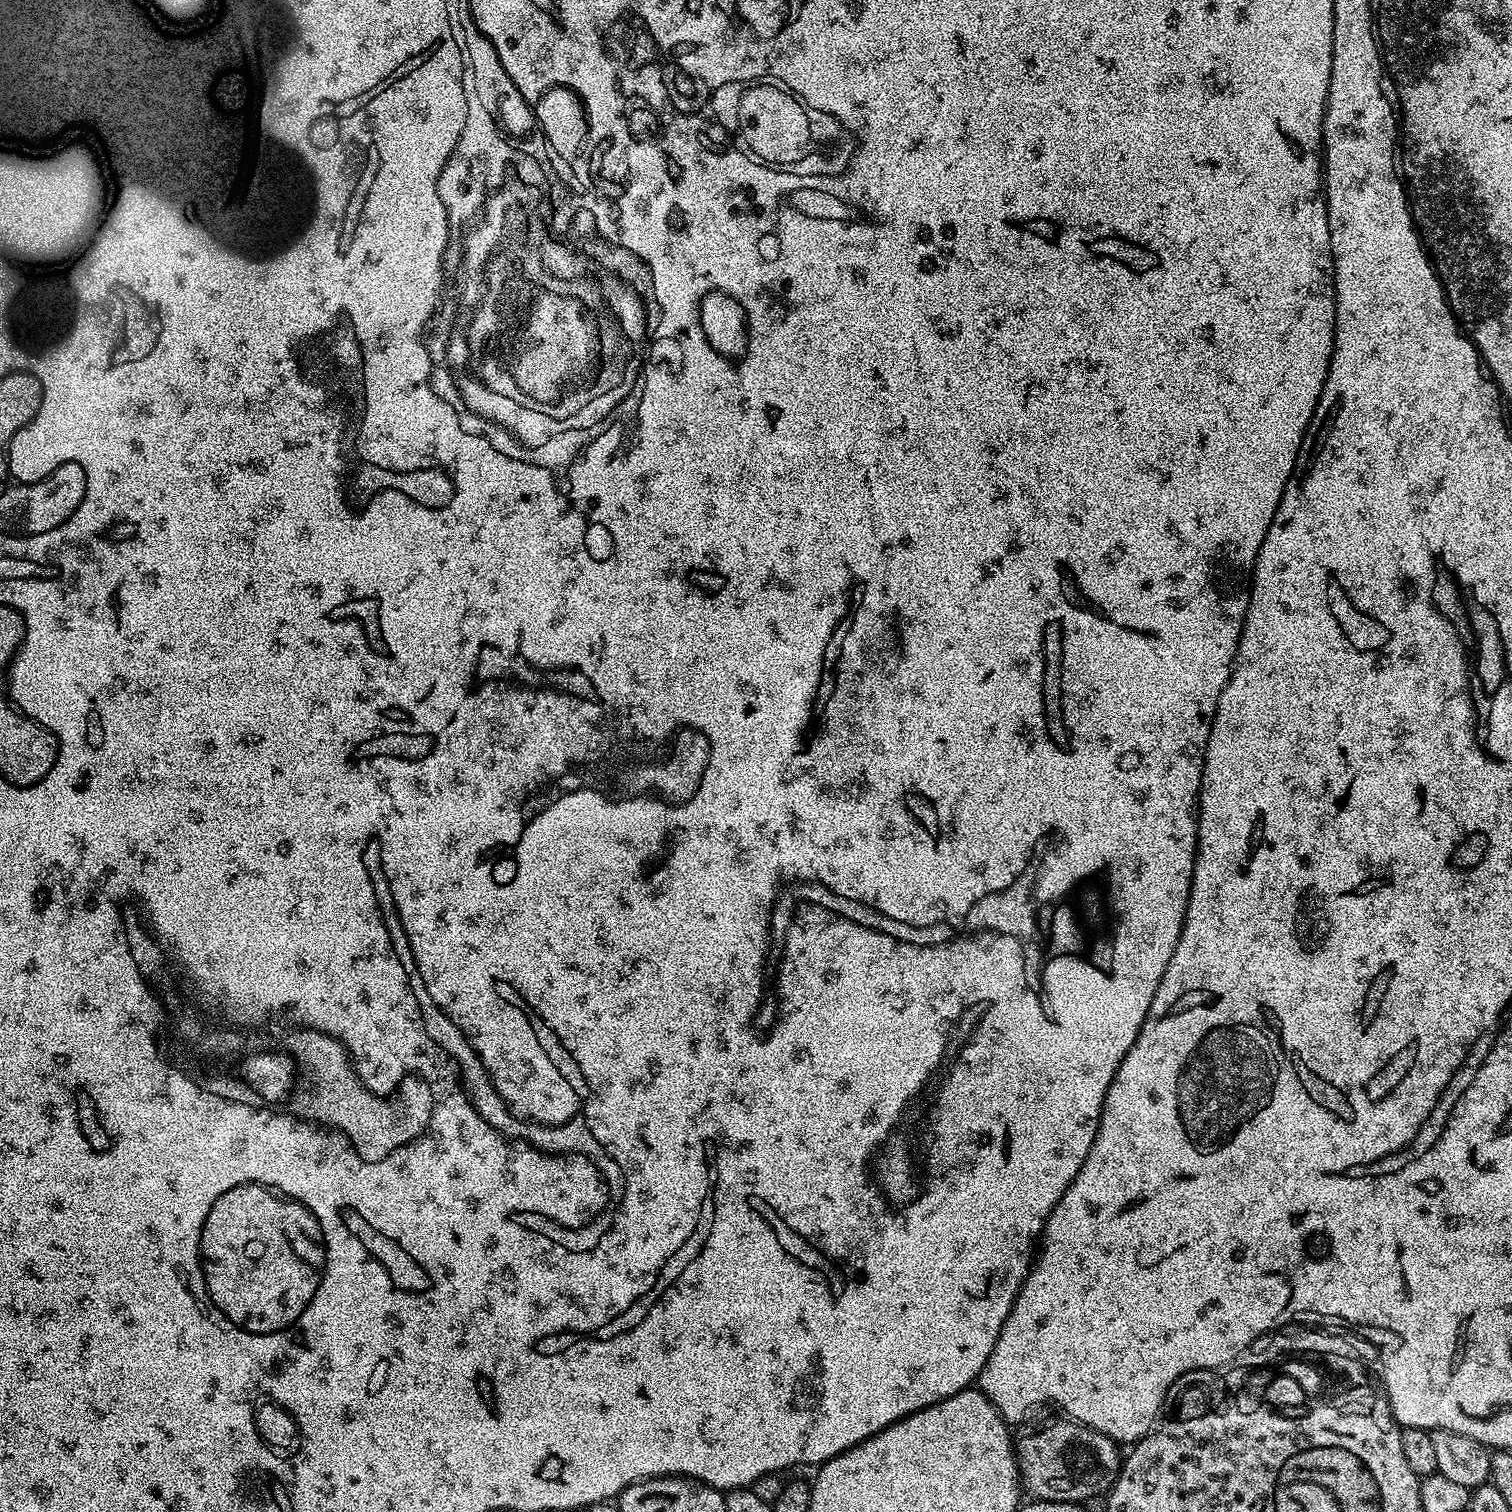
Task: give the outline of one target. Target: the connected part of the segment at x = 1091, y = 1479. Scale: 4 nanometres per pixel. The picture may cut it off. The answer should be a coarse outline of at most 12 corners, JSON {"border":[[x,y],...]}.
{"border":[[1067,1418],[1015,1437],[1023,1491],[1085,1502],[1120,1473],[1115,1440]]}

